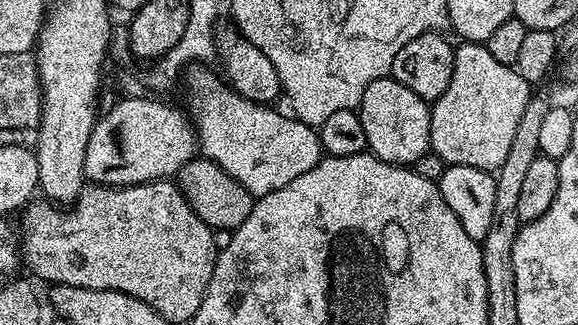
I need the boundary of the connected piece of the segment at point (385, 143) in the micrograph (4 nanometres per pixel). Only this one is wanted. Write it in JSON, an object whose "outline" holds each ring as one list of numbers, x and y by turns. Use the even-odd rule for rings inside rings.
{"outline":[[392,76,367,84,359,113,363,120,363,132,367,132,368,153,393,166,412,167,422,156,430,153,430,109,430,103,415,96,411,88,399,84]]}

